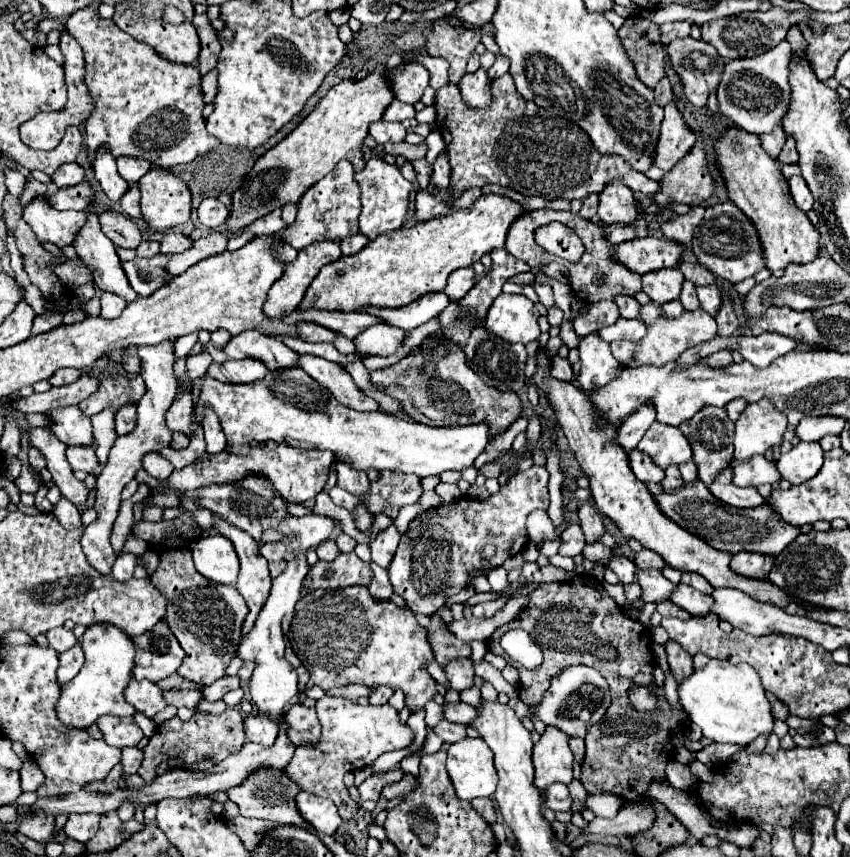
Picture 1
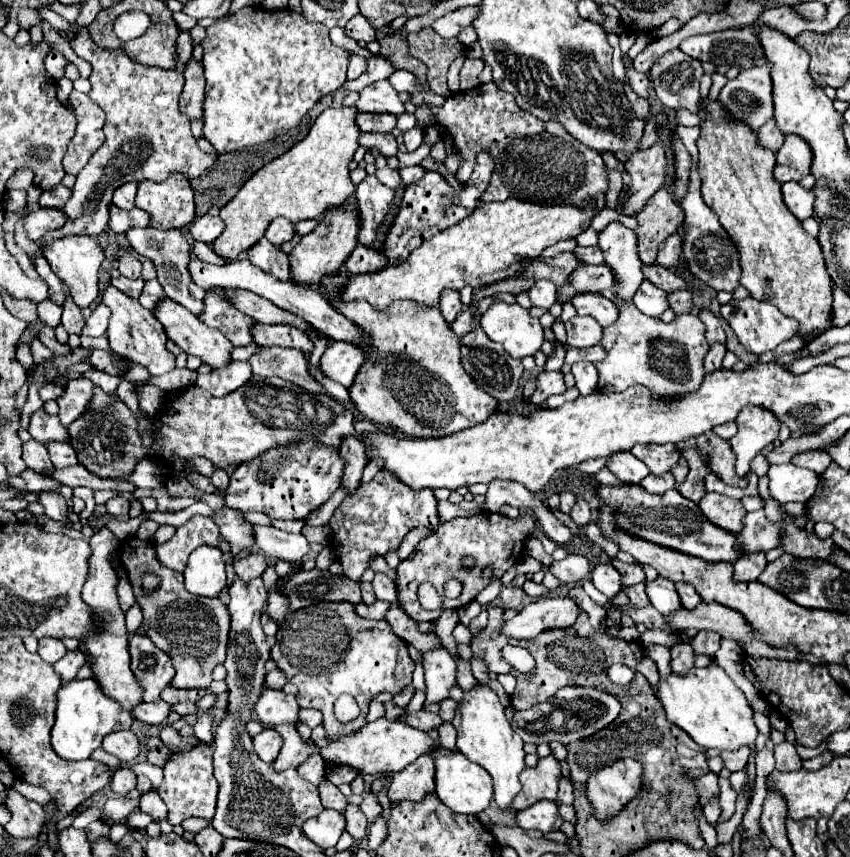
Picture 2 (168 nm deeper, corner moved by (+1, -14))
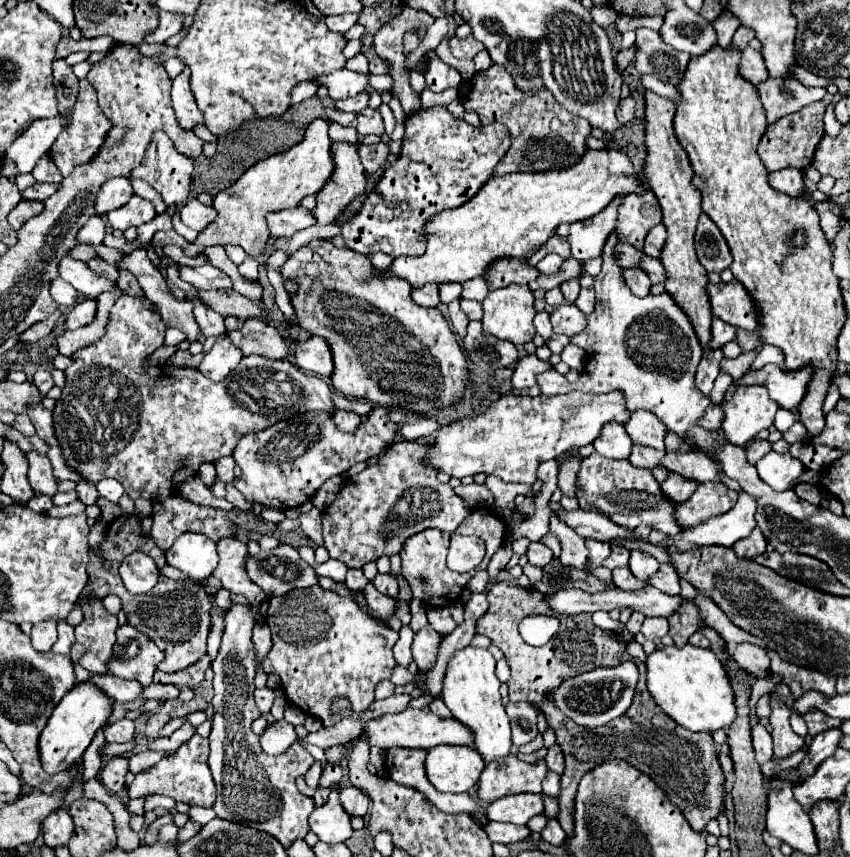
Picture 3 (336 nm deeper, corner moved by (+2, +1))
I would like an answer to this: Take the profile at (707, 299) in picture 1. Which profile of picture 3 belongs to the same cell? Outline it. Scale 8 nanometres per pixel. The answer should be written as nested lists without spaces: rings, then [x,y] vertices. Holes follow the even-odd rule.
[[[714,317],[712,319],[712,339],[710,339],[710,347],[722,347],[724,343],[732,341],[736,337],[736,329],[732,325],[726,325],[722,319]]]

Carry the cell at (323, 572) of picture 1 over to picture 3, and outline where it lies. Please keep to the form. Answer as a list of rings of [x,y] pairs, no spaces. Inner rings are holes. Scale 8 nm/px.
[[[280,543],[274,551],[260,551],[256,557],[248,555],[248,559],[246,559],[246,571],[248,571],[248,577],[258,587],[262,587],[268,595],[272,595],[272,597],[282,597],[282,595],[286,595],[292,589],[312,587],[312,585],[318,583],[318,575],[314,571],[314,567],[310,567],[298,555],[298,551],[292,545],[286,545],[286,543]]]

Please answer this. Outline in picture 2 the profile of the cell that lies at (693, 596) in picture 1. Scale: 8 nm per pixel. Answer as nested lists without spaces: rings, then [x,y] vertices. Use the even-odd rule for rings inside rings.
[[[657,576],[655,580],[647,580],[645,586],[647,586],[647,596],[649,596],[651,604],[663,616],[667,616],[675,610],[681,610],[681,602],[679,602],[679,596],[677,596],[675,586],[673,586],[671,580],[667,580],[663,576]]]

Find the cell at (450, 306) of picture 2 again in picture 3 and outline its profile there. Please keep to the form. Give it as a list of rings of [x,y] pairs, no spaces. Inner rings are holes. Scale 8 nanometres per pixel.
[[[426,283],[420,289],[412,291],[412,297],[422,307],[438,307],[440,305],[440,291],[436,283]]]

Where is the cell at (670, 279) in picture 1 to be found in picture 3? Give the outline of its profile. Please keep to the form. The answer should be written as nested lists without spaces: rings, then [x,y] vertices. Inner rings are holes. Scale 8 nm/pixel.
[[[624,269],[624,279],[626,285],[632,289],[632,293],[636,293],[638,297],[646,297],[650,295],[650,279],[646,273],[642,273],[642,269]]]

